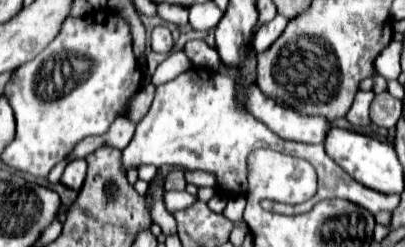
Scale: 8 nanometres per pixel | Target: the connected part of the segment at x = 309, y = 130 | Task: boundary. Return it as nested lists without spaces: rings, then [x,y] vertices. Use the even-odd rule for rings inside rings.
[[[251,85],[247,93],[247,107],[255,119],[265,123],[281,139],[299,143],[323,143],[329,129],[329,121],[323,117],[309,117],[293,109],[283,109],[273,99],[265,97],[257,85]]]

